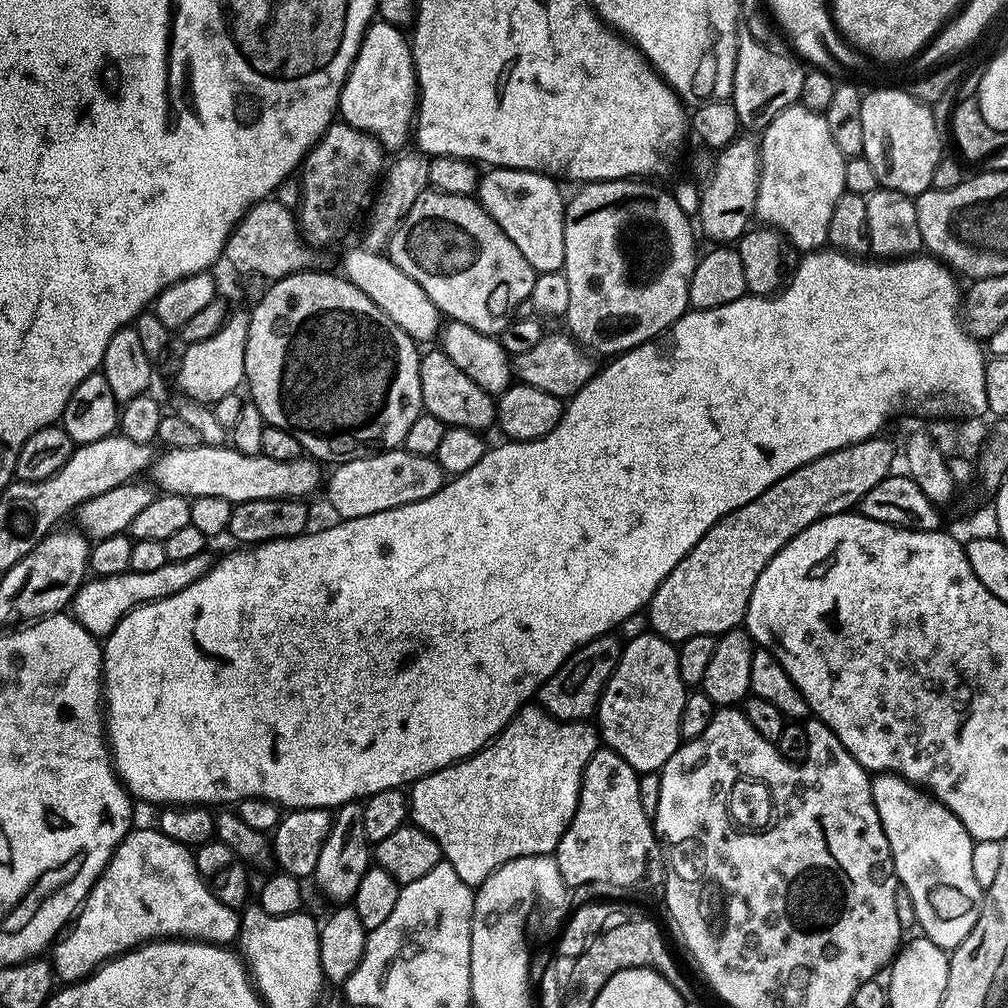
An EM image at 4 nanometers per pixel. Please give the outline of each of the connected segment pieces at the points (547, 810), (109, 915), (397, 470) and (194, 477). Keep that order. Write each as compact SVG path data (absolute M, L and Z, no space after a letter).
M525 706L521 708L520 711L508 721L504 729L495 736L492 743L487 744L485 748L475 752L474 755L468 757L467 760L459 760L457 764L451 764L442 770L426 774L420 780L415 780L415 782L410 785L407 798L411 823L435 838L440 847L441 857L443 857L450 866L454 866L454 870L458 874L458 878L462 878L462 882L473 886L480 885L490 873L498 870L503 864L510 862L514 858L522 858L523 856L546 856L555 853L562 834L570 826L570 822L576 813L578 798L580 797L580 783L584 777L586 762L590 762L590 758L598 747L597 729L593 727L593 725L591 728L590 725L591 723L582 720L557 720L555 716L550 715L550 713L544 711L544 709L539 706Z
M133 827L113 850L107 866L96 880L80 905L74 919L65 927L62 935L51 945L50 963L61 981L85 980L101 964L107 964L114 956L120 956L131 948L154 940L179 938L202 940L206 944L231 945L240 934L241 913L214 898L208 884L198 874L193 849L179 844L174 838L166 838L155 827Z
M376 450L373 456L357 454L345 459L332 472L332 477L327 477L328 504L337 512L340 520L353 520L370 514L378 514L382 510L394 510L394 506L406 506L410 502L418 502L422 498L430 498L446 483L446 473L440 469L440 463L430 456L410 454L403 450Z
M202 443L189 448L169 448L161 453L152 461L150 480L161 493L169 496L221 496L231 504L241 504L258 498L308 498L322 484L321 465L311 458L283 464L263 454L251 456L231 446Z

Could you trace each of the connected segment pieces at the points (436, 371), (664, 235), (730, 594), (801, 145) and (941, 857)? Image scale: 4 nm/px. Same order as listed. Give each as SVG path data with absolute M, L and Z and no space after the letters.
M439 350L425 351L420 357L420 385L422 386L423 411L429 416L438 418L446 426L469 428L483 433L484 428L496 424L496 400L478 382L470 382L450 358Z
M629 178L626 180L594 180L583 185L581 192L576 192L565 203L564 206L564 266L563 273L566 283L570 285L570 306L566 323L567 331L573 340L585 349L593 353L601 352L607 358L615 357L617 354L629 352L631 348L637 348L639 344L645 344L668 329L679 316L683 316L689 311L688 287L692 272L696 268L698 251L696 252L696 240L692 237L694 224L690 221L689 213L678 206L675 195L671 191L663 192L660 188L655 188L655 183L645 182L640 178Z
M873 438L851 444L837 452L826 454L774 482L754 502L746 502L738 510L726 514L694 547L687 552L666 574L662 586L652 596L646 609L647 623L651 631L664 640L679 642L686 638L694 638L698 634L715 636L717 638L729 632L732 628L739 628L745 623L748 615L750 594L766 566L781 550L791 542L795 536L802 534L802 530L809 528L814 522L824 520L828 516L839 516L842 512L853 511L859 505L860 499L868 494L878 482L882 482L893 471L892 459L898 452L892 449L888 440Z
M791 104L758 136L760 181L755 219L784 235L793 249L807 254L828 244L830 214L845 191L846 158L834 143L821 113Z
M895 772L873 775L871 781L874 810L878 810L878 818L890 846L890 854L896 867L896 879L910 892L910 902L914 902L919 931L942 949L958 947L962 938L966 938L966 934L974 930L974 922L978 922L982 903L982 889L974 878L974 870L970 870L970 854L974 843L971 834L941 800L909 780L902 779Z

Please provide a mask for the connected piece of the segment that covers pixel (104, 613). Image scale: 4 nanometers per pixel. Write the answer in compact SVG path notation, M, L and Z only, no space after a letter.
M205 550L202 554L193 554L182 562L169 560L160 569L150 570L146 574L129 570L117 576L85 579L74 594L70 614L91 636L107 638L131 608L140 604L153 604L162 598L170 598L170 594L178 594L178 590L186 590L186 586L194 586L198 578L202 578L211 570L213 563L214 556L211 556L211 551Z

